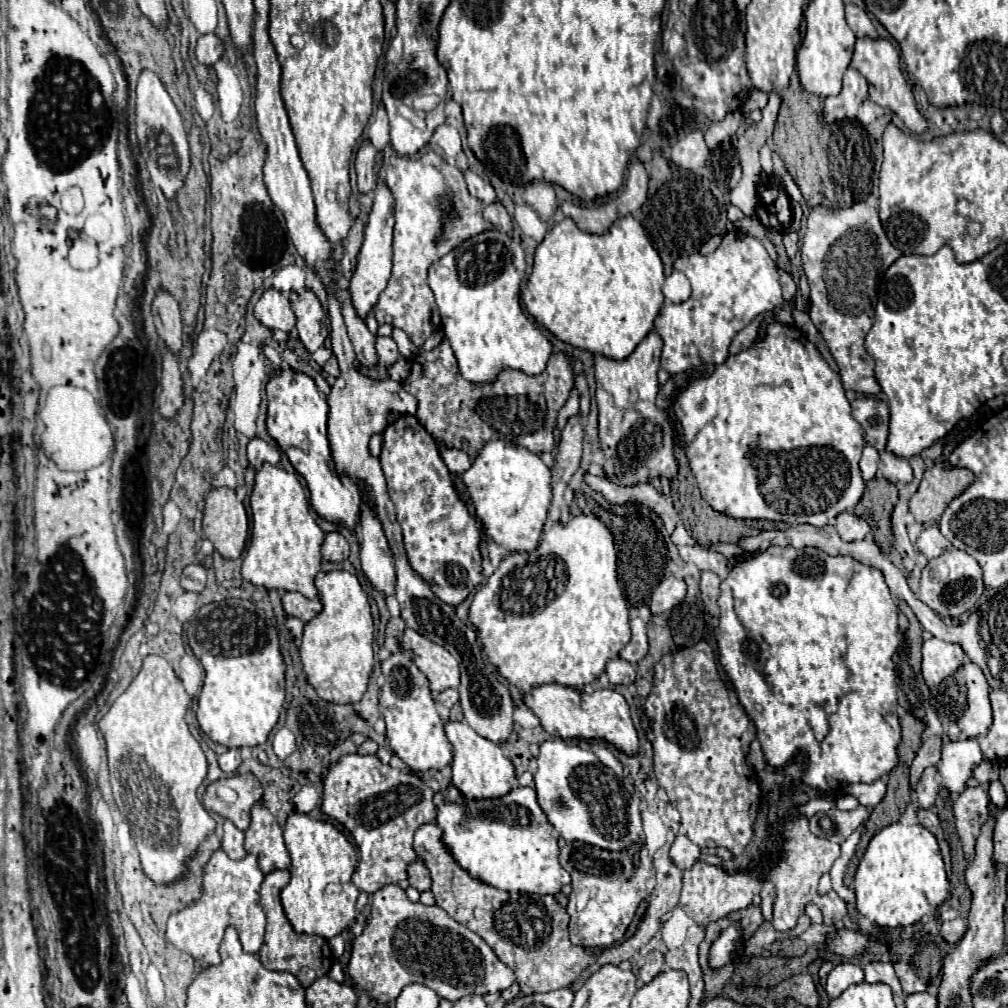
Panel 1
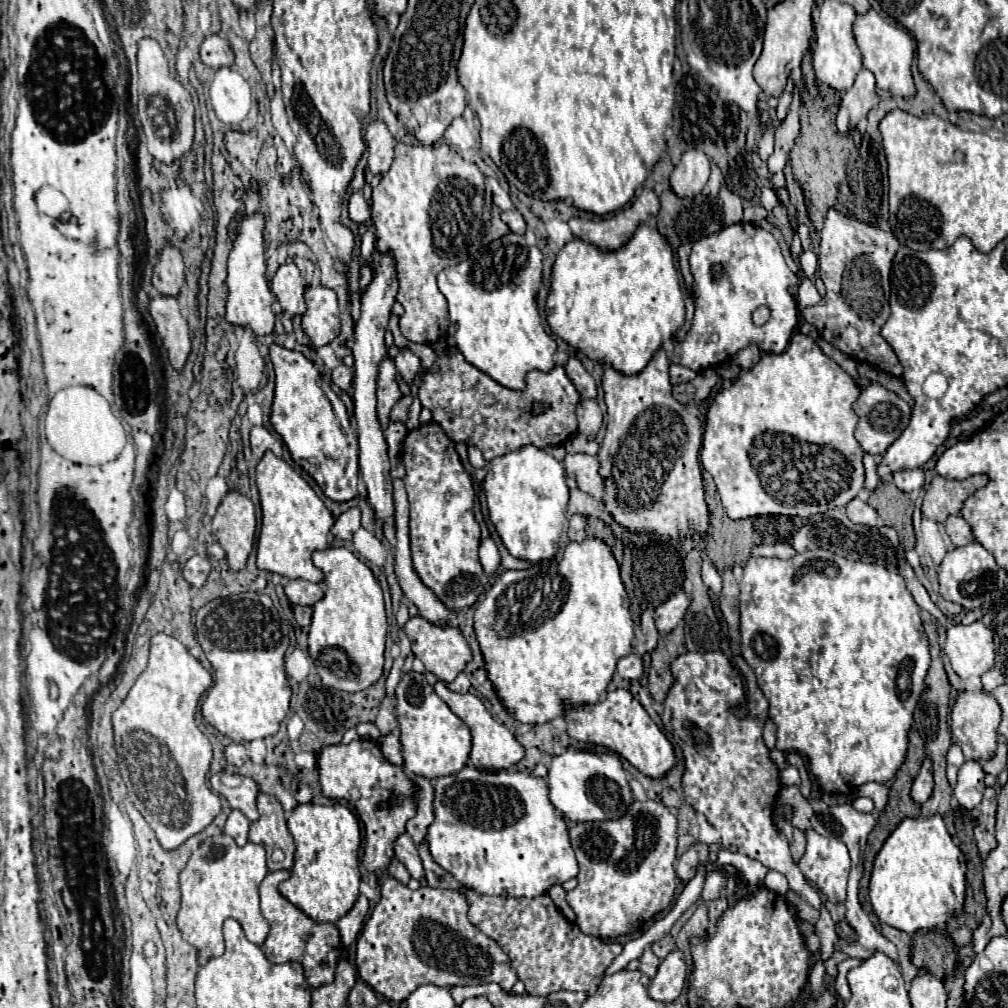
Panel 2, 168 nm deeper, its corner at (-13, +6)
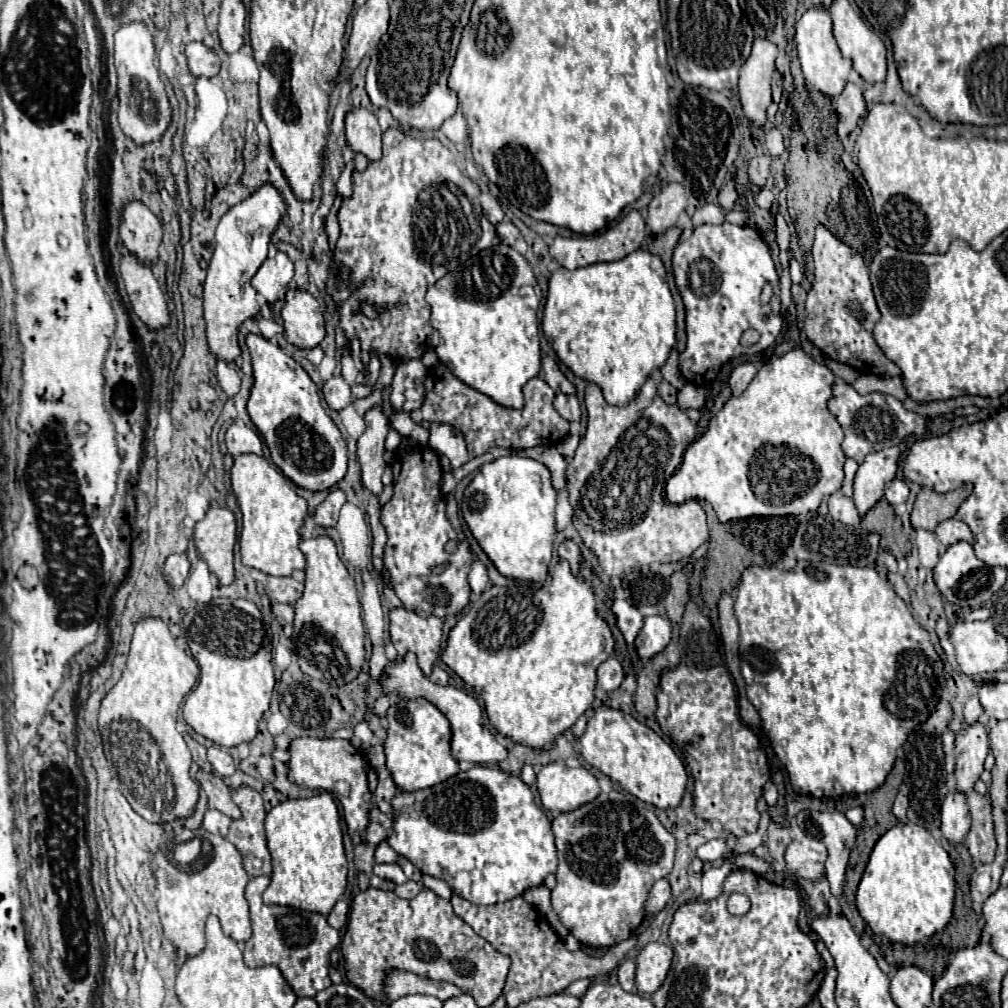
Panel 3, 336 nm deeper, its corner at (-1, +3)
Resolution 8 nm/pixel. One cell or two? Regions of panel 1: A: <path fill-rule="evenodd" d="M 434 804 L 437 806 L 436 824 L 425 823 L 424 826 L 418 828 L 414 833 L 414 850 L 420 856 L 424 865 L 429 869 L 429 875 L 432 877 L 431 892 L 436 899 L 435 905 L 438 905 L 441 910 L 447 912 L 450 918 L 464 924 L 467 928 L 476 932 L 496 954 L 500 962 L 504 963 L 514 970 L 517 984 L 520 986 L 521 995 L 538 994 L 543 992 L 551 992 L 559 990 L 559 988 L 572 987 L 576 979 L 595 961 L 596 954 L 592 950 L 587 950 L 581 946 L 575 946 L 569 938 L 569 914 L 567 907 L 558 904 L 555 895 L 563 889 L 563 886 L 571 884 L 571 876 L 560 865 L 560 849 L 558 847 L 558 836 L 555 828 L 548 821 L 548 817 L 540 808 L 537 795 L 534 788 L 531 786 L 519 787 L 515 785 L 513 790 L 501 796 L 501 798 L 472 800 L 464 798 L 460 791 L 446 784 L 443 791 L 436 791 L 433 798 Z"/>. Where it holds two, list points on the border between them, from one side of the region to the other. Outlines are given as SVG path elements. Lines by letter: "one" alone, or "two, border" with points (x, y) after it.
A: two, border (436, 823), (441, 831), (440, 839), (455, 861), (472, 876), (502, 890), (554, 895)

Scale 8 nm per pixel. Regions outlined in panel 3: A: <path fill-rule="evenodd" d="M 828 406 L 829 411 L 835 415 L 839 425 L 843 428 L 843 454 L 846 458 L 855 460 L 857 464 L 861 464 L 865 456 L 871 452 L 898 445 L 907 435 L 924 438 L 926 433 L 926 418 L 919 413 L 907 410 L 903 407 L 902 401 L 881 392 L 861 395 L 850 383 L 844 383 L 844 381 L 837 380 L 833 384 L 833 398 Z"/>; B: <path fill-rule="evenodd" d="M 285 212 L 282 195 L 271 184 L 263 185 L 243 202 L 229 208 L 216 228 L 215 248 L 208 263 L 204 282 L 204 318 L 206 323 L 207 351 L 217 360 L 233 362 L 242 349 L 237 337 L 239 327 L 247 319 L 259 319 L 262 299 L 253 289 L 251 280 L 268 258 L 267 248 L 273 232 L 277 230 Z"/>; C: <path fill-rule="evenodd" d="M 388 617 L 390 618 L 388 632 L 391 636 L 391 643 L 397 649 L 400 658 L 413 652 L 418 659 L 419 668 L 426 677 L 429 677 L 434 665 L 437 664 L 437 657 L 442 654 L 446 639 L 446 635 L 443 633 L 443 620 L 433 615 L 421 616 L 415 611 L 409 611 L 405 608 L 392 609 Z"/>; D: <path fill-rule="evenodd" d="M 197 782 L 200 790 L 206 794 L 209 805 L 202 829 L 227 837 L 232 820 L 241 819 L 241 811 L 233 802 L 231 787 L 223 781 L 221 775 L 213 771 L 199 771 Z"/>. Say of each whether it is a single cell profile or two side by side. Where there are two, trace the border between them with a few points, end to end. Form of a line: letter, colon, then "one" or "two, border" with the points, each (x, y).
A: one
B: one
C: one
D: two, border (209, 810), (211, 808), (218, 810), (226, 814), (231, 820)

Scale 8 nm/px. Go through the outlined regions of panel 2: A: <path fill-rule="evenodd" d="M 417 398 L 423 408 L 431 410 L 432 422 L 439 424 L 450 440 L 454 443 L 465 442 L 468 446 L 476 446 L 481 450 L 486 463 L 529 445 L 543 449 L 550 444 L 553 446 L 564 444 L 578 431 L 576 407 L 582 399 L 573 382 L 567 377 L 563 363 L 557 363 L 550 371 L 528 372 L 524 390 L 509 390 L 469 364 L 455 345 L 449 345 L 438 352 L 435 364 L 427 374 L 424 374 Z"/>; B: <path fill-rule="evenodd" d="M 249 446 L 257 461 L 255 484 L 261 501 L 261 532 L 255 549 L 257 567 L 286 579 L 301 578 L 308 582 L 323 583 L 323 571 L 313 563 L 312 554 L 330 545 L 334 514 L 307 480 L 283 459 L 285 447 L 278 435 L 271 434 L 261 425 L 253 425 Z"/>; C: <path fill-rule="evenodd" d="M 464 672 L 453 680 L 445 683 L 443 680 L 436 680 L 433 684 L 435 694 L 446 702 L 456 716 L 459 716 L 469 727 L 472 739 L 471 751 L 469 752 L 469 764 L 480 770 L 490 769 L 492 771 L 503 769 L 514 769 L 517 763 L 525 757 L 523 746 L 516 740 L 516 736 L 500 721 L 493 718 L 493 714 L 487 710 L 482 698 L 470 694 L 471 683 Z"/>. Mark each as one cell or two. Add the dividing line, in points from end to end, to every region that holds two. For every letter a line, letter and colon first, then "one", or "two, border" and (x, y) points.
A: one
B: two, border (281, 457), (267, 450), (256, 460)
C: two, border (447, 683), (446, 685), (453, 691), (460, 693), (468, 692)

